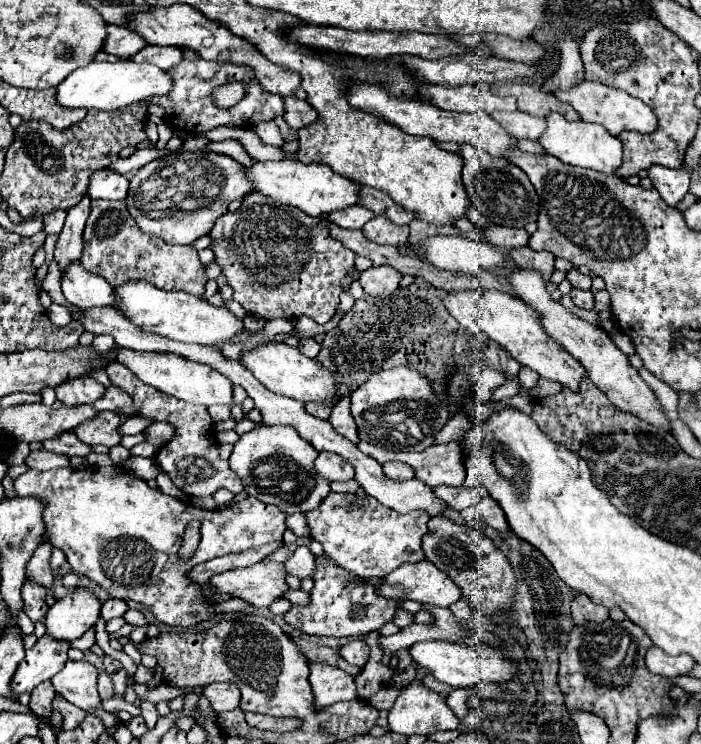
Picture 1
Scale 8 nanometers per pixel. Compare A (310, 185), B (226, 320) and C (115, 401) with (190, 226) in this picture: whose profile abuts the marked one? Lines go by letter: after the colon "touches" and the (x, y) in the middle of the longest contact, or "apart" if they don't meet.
A: touches (249, 178)
B: apart
C: apart

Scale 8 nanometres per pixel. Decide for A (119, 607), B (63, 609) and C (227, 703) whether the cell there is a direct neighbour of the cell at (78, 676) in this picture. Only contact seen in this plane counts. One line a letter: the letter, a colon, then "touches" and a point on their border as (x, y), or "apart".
A: apart
B: apart
C: apart

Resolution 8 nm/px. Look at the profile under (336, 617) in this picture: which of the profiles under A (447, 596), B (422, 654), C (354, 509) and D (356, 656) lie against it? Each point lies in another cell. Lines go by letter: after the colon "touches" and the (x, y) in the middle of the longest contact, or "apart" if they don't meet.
A: touches (383, 596)
B: apart
C: touches (338, 565)
D: touches (351, 638)

